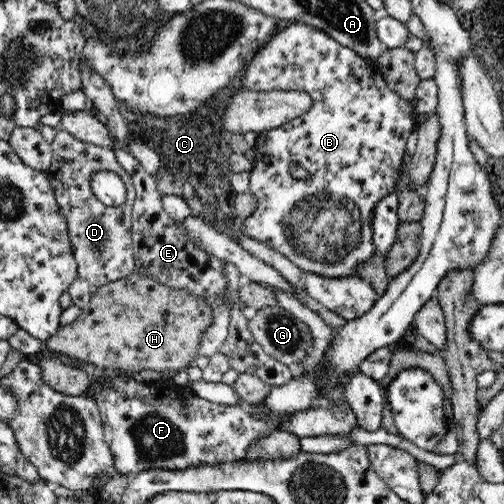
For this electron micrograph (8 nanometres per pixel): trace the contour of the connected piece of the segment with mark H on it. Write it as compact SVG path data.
M133 273L122 280L102 286L90 302L82 309L82 314L69 325L62 325L56 336L46 341L49 350L68 354L72 358L80 358L96 365L99 371L105 368L120 370L180 370L190 366L198 357L200 342L208 328L214 324L212 305L204 299L190 293L188 289L172 288L150 275Z

